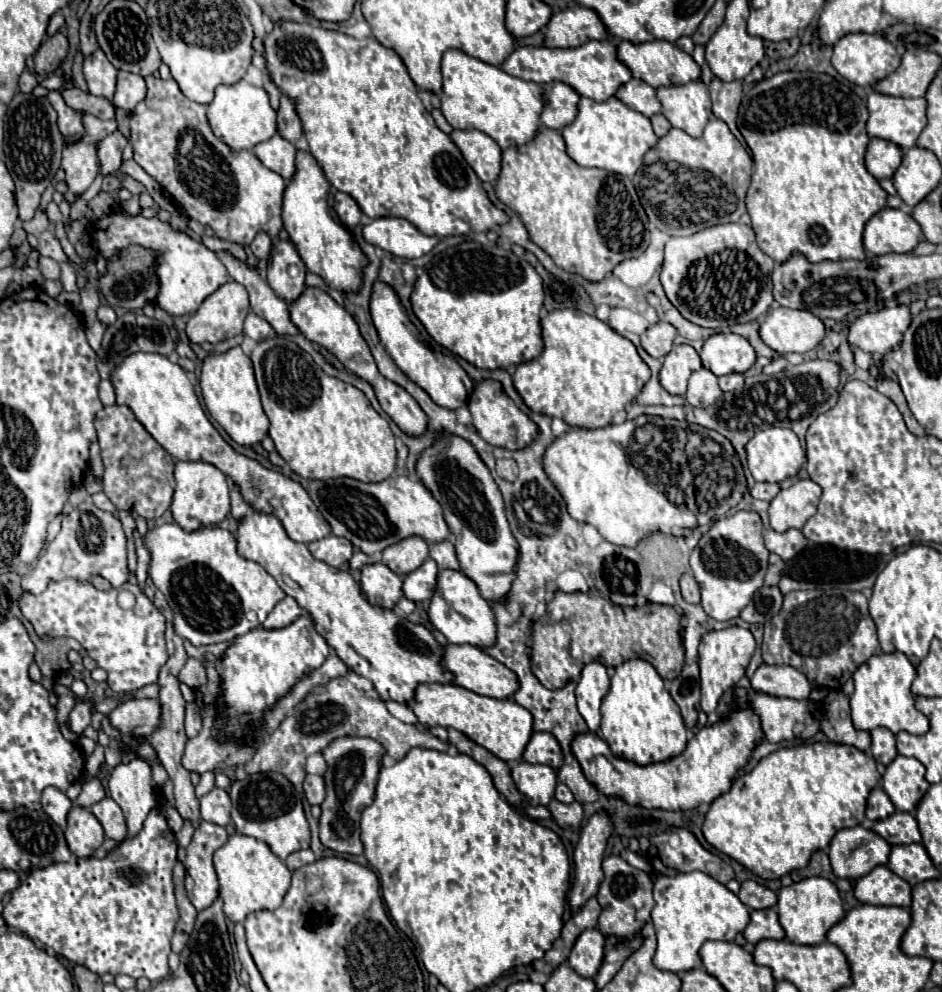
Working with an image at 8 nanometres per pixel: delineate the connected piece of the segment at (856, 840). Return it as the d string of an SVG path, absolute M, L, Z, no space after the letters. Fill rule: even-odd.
M862 826L842 828L830 842L830 862L838 878L858 880L872 872L872 868L888 864L892 846L874 830Z

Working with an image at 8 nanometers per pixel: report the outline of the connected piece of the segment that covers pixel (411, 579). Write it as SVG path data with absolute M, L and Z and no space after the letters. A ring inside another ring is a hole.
M428 558L416 572L410 572L404 578L404 596L412 602L422 602L422 600L430 600L434 590L436 590L436 582L438 582L438 564Z

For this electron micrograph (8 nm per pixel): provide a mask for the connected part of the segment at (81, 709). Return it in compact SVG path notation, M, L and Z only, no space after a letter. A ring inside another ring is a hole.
M80 702L72 708L70 716L68 716L68 724L70 724L70 730L74 734L82 734L88 724L90 724L90 712L92 712L92 702Z

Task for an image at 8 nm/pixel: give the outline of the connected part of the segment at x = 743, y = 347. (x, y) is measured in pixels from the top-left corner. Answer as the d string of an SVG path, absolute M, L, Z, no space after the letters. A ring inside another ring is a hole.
M714 334L710 336L700 352L702 366L712 370L716 376L746 372L754 362L754 348L738 334Z

